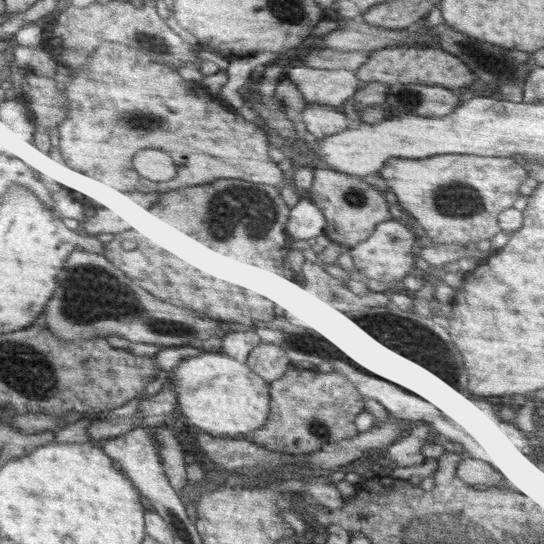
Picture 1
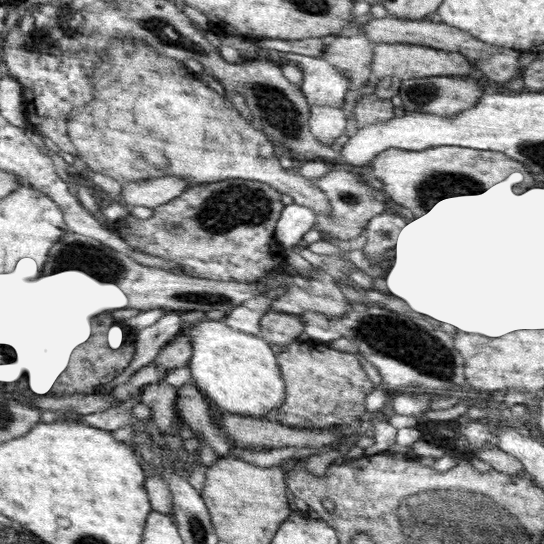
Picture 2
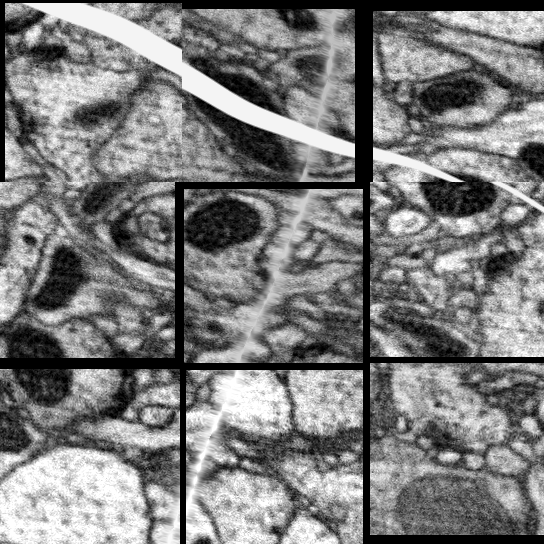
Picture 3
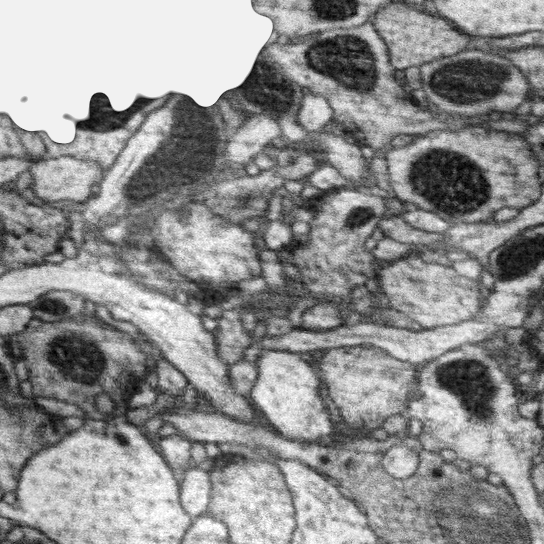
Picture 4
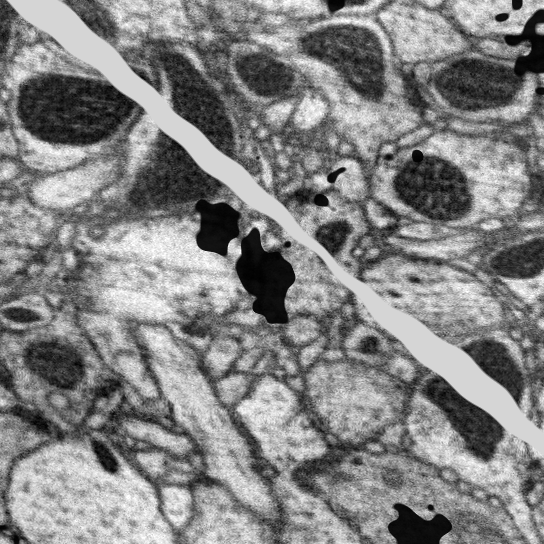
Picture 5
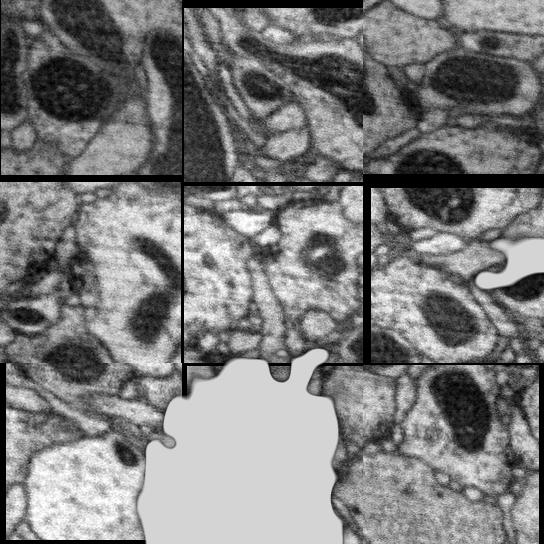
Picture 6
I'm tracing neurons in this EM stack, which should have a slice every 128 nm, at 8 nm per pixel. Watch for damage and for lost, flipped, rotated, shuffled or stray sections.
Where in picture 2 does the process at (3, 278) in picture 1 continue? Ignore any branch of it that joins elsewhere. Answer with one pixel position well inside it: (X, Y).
(18, 233)

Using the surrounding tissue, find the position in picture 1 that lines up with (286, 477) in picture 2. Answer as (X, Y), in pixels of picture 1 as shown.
(287, 498)

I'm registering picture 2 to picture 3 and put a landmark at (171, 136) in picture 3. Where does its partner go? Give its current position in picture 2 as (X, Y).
(181, 123)

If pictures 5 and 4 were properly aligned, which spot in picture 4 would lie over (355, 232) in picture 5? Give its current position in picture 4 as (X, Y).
(372, 225)

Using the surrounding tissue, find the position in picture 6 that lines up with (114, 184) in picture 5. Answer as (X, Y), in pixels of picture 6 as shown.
(120, 165)

